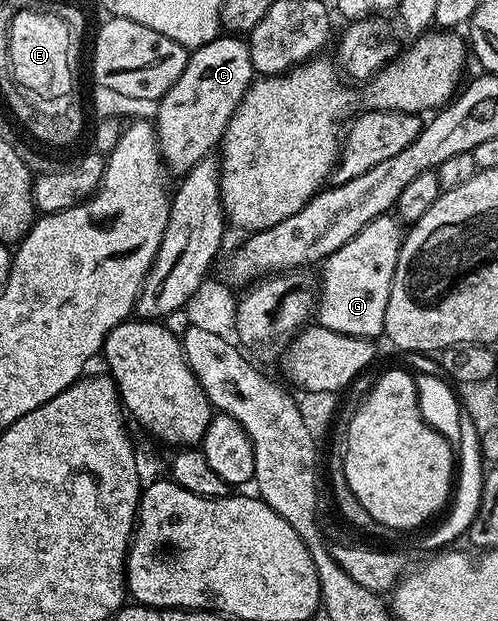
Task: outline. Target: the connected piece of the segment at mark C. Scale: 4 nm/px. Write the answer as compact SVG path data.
M231 33L220 34L219 38L194 48L188 54L181 77L177 77L163 98L158 100L156 107L159 108L155 111L155 119L153 118L155 136L159 138L159 155L166 163L168 172L175 174L176 171L176 176L179 177L186 175L193 165L197 165L197 161L208 158L214 152L211 150L214 147L216 150L222 144L223 131L229 125L237 105L251 88L256 75L246 42Z

